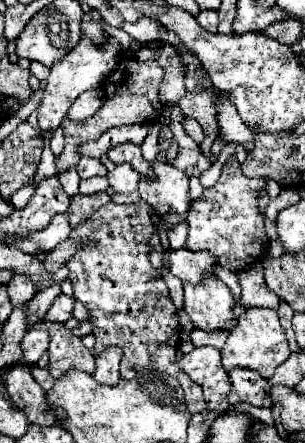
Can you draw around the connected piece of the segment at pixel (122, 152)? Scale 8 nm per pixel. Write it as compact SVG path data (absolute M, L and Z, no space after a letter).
M120 144L120 146L114 146L106 152L106 156L114 162L114 164L130 164L132 168L136 168L142 176L146 178L152 178L154 172L152 172L152 166L150 162L146 162L140 154L140 146L136 144Z

